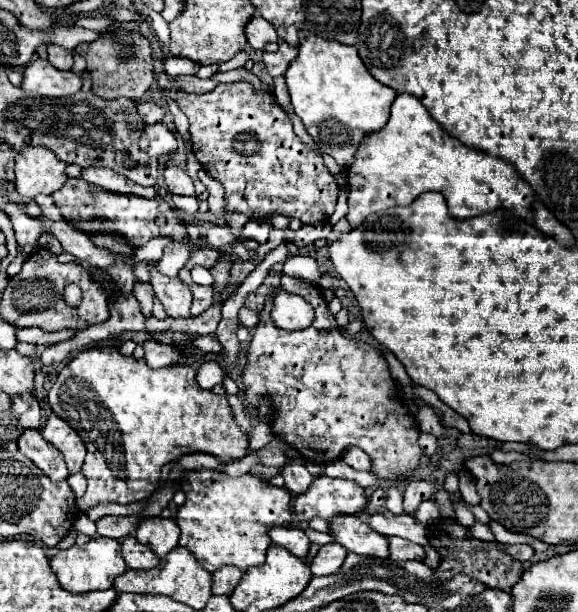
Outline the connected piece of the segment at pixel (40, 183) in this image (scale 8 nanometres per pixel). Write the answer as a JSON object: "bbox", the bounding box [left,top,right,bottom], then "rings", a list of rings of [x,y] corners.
{"bbox":[16,146,68,198],"rings":[[[28,146],[16,156],[16,192],[28,198],[38,194],[52,194],[60,190],[68,180],[64,168],[66,164],[60,164],[52,150]]]}

